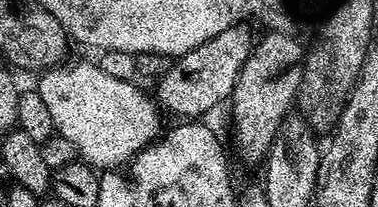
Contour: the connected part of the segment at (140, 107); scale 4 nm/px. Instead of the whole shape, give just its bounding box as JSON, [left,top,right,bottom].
[35,61,162,172]

